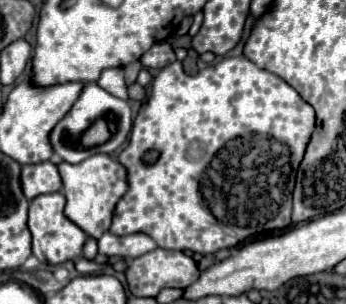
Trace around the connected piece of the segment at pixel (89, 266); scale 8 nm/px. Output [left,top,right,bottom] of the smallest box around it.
[75,259,107,275]

